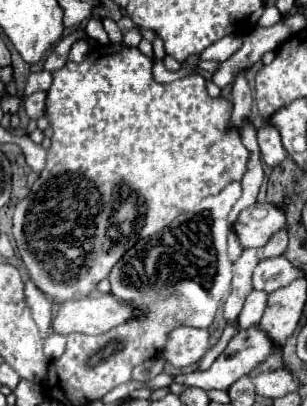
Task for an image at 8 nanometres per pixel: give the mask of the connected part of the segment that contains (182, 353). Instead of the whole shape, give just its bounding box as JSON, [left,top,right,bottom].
[162,327,210,369]

